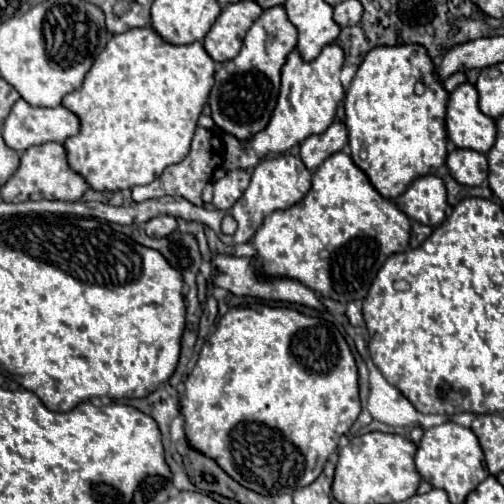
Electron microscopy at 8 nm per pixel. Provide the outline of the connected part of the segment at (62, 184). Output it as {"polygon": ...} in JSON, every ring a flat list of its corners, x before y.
{"polygon":[[47,142,41,146,31,146,23,152,21,164,11,180,1,188,1,198,5,202,25,202,25,200,81,200,89,188,87,180,71,170,67,162,67,150,59,142]]}

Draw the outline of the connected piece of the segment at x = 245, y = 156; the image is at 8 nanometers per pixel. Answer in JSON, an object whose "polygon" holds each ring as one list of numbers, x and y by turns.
{"polygon":[[329,44,323,48,319,58,305,62,297,50,293,50,287,58,287,64,283,66,281,72,281,92,277,100,277,108,271,116,271,122,267,128,259,134,255,134,251,140,237,140,235,136,223,136,225,142,225,170,233,168,243,168,243,170,253,170,257,166,257,160,267,156,267,154,277,154,285,152,291,146,303,142,311,134,323,134,337,112,339,102,345,96,345,90,339,80,339,72,343,66,343,48,337,44]]}

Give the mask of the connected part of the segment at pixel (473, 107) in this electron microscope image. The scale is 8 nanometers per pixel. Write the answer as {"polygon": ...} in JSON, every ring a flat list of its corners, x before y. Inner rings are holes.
{"polygon":[[461,84,447,104,447,132,459,148,489,152,495,144,495,120,479,110,479,94,473,84]]}

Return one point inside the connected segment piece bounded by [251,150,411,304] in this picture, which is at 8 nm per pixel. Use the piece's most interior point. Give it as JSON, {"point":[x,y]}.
{"point":[333,241]}

